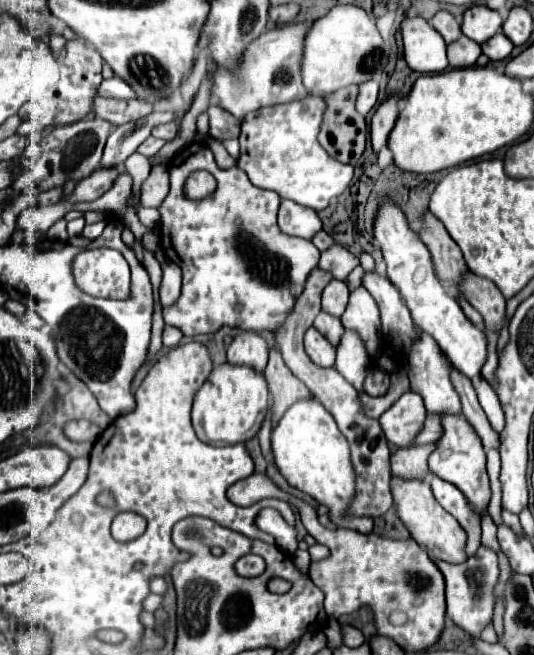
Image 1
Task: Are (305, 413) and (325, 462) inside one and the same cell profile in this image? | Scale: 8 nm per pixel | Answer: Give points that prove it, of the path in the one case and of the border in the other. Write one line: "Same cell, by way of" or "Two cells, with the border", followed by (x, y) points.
Same cell, by way of (307, 438)

